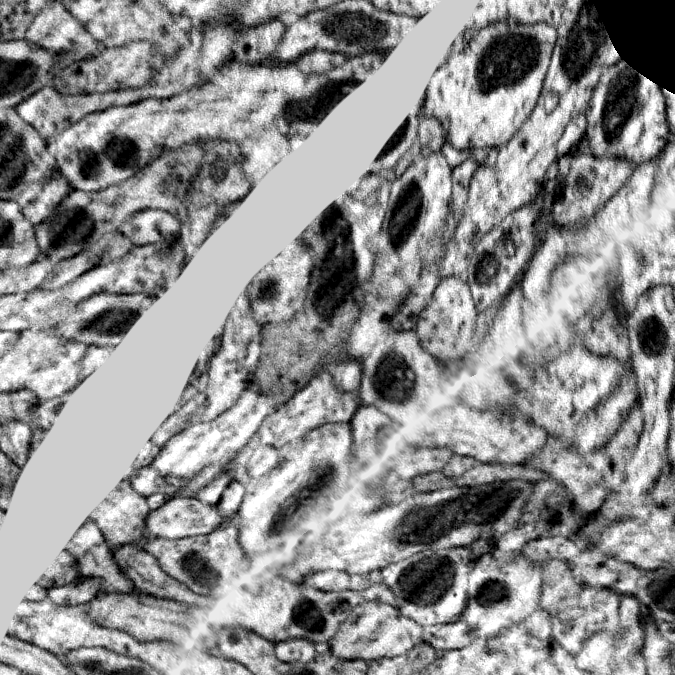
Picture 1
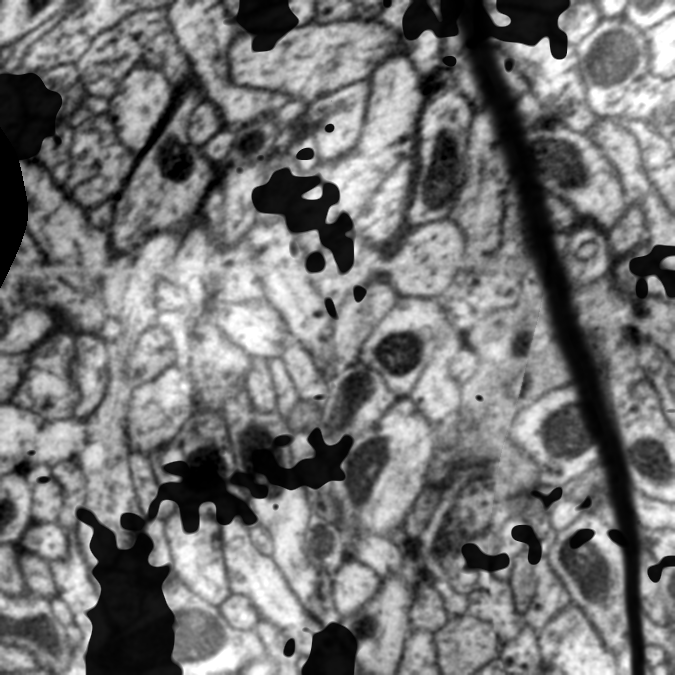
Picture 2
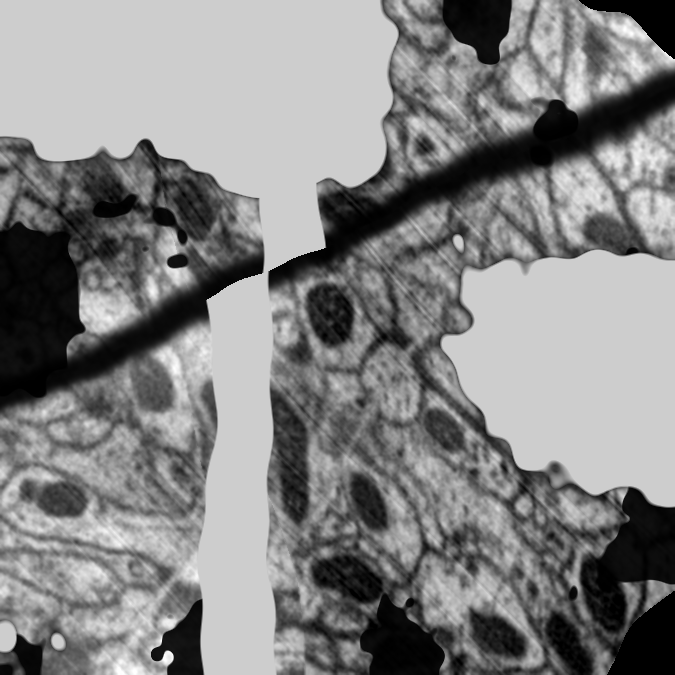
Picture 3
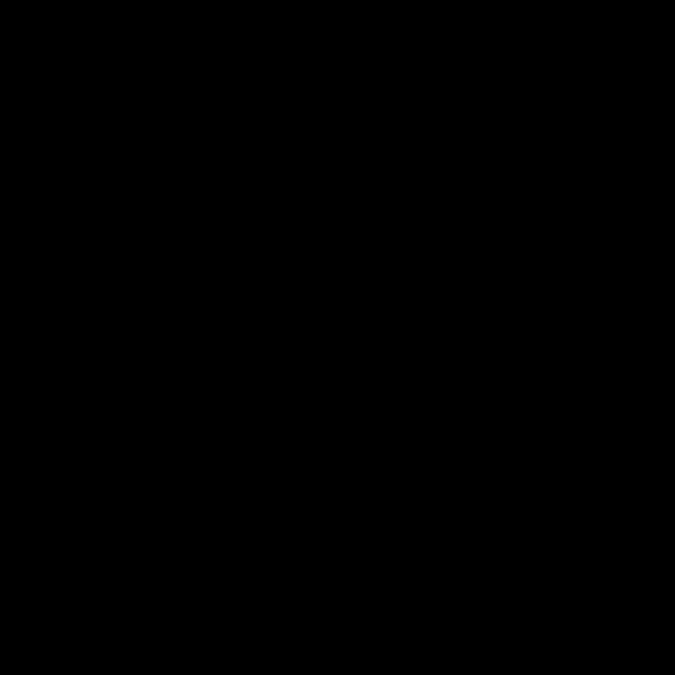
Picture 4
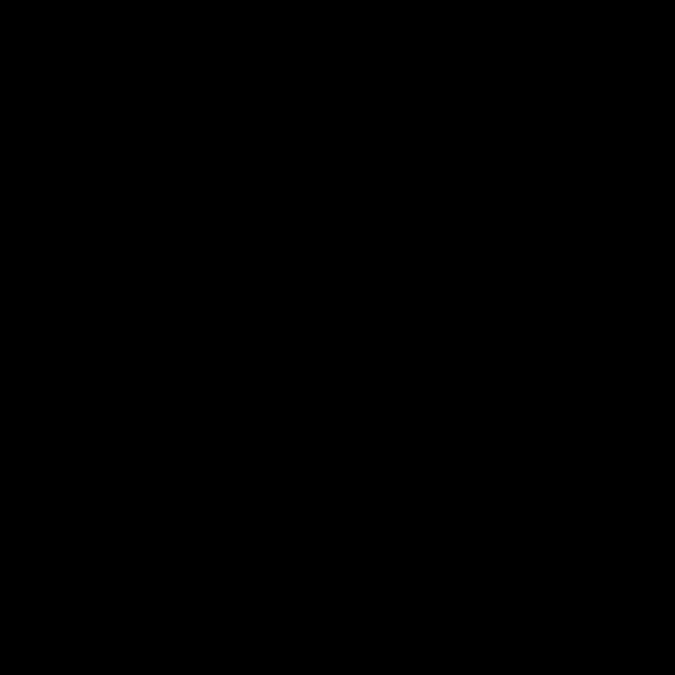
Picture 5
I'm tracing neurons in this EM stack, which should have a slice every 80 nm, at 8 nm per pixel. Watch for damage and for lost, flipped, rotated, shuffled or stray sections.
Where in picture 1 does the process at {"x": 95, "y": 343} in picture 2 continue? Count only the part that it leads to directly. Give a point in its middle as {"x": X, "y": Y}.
{"x": 596, "y": 611}

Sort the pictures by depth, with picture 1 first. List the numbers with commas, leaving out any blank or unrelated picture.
1, 3, 2

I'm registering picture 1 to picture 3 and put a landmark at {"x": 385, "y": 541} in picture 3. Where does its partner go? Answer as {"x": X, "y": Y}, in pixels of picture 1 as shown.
{"x": 414, "y": 171}

